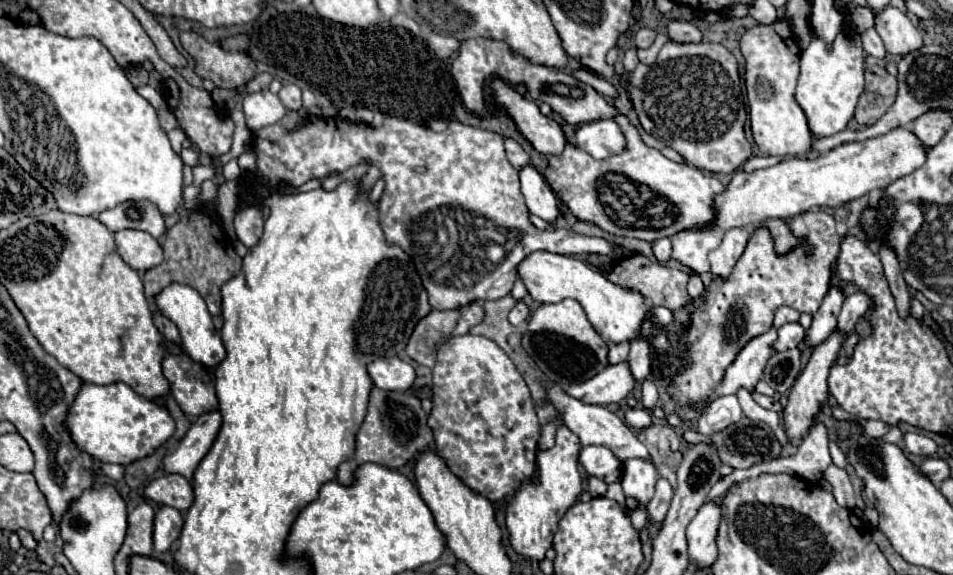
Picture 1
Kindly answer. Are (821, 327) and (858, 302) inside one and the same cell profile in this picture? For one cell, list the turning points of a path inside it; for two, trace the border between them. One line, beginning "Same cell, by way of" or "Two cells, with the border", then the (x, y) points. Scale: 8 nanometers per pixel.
Two cells, with the border (836, 330), (837, 319), (839, 318), (839, 313), (841, 312), (843, 301), (846, 298)

